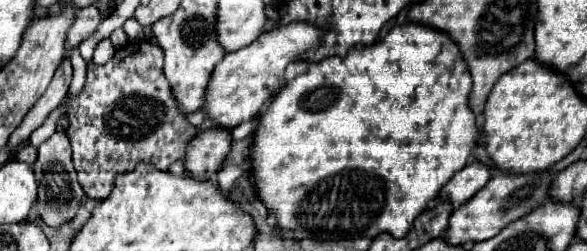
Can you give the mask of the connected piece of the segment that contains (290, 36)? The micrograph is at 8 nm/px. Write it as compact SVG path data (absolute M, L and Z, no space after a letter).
M291 23L269 33L263 33L255 43L227 53L213 69L211 79L205 89L205 113L207 117L223 129L233 129L241 121L251 121L263 109L263 105L275 95L279 83L283 81L283 71L291 61L297 61L299 53L319 47L323 29L311 27L309 23Z

